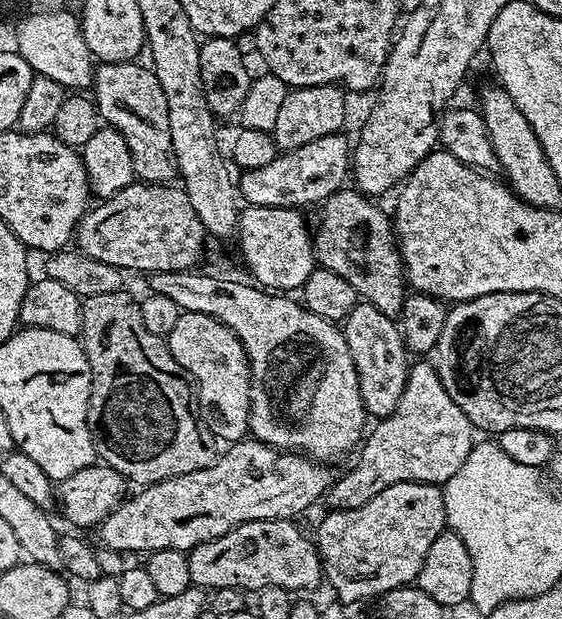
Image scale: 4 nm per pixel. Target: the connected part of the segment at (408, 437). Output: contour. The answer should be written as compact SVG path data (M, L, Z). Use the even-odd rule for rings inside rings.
M426 362L426 364L418 364L409 369L406 378L406 389L404 394L400 398L400 402L396 406L396 410L392 412L390 416L379 419L378 424L369 429L368 435L365 437L364 443L361 445L360 451L357 453L358 461L354 464L354 469L347 474L346 480L335 479L331 483L325 497L325 503L330 503L331 509L339 508L340 510L348 510L349 508L355 508L356 506L364 506L364 502L372 502L372 498L376 498L376 494L380 494L380 490L388 490L388 486L396 486L400 482L417 482L417 484L437 484L439 486L445 485L448 478L452 478L452 474L456 474L456 470L460 470L460 466L464 466L464 458L468 458L470 449L474 447L476 443L476 429L473 424L470 423L470 419L464 414L464 410L460 410L460 406L456 406L456 402L452 402L452 398L448 394L448 390L444 390L444 386L440 382L438 377L438 370L434 367L433 363Z

